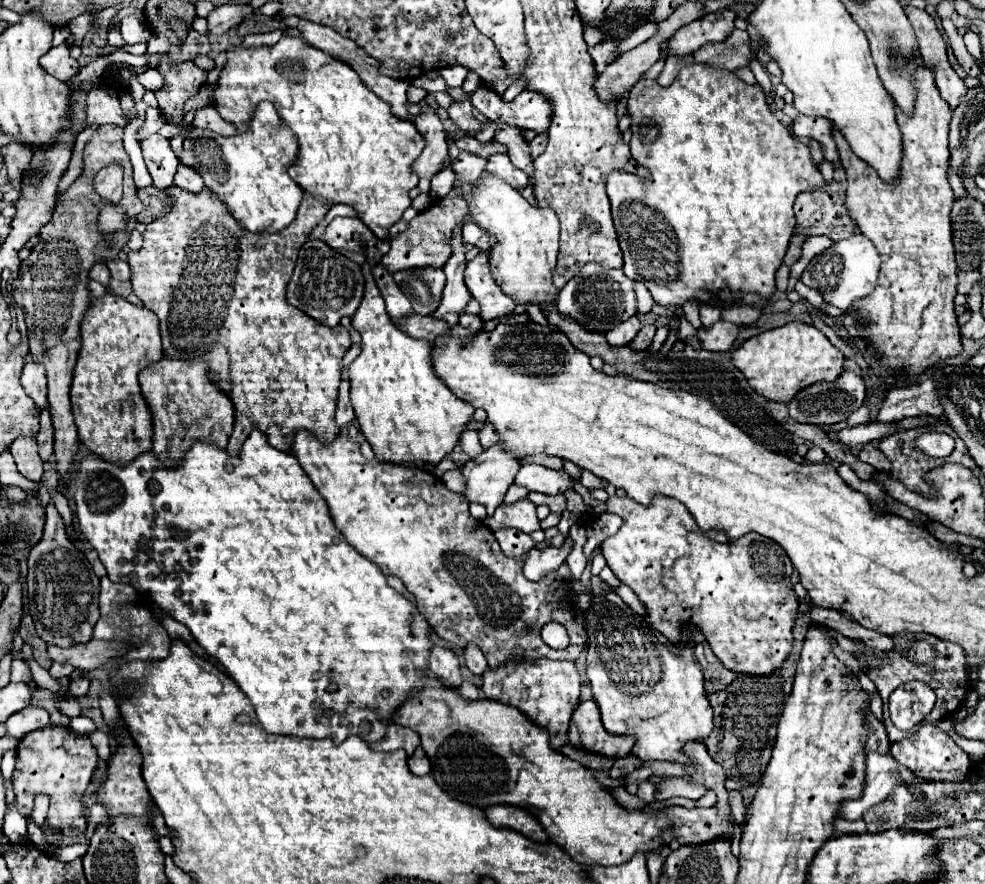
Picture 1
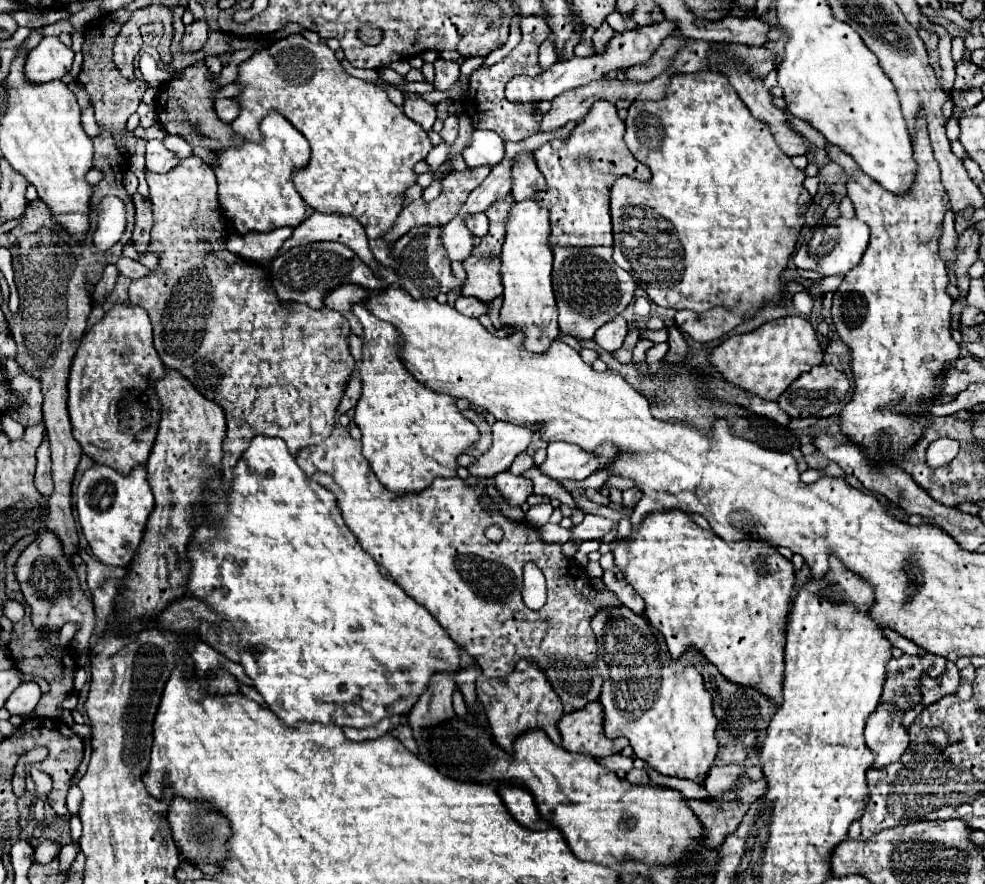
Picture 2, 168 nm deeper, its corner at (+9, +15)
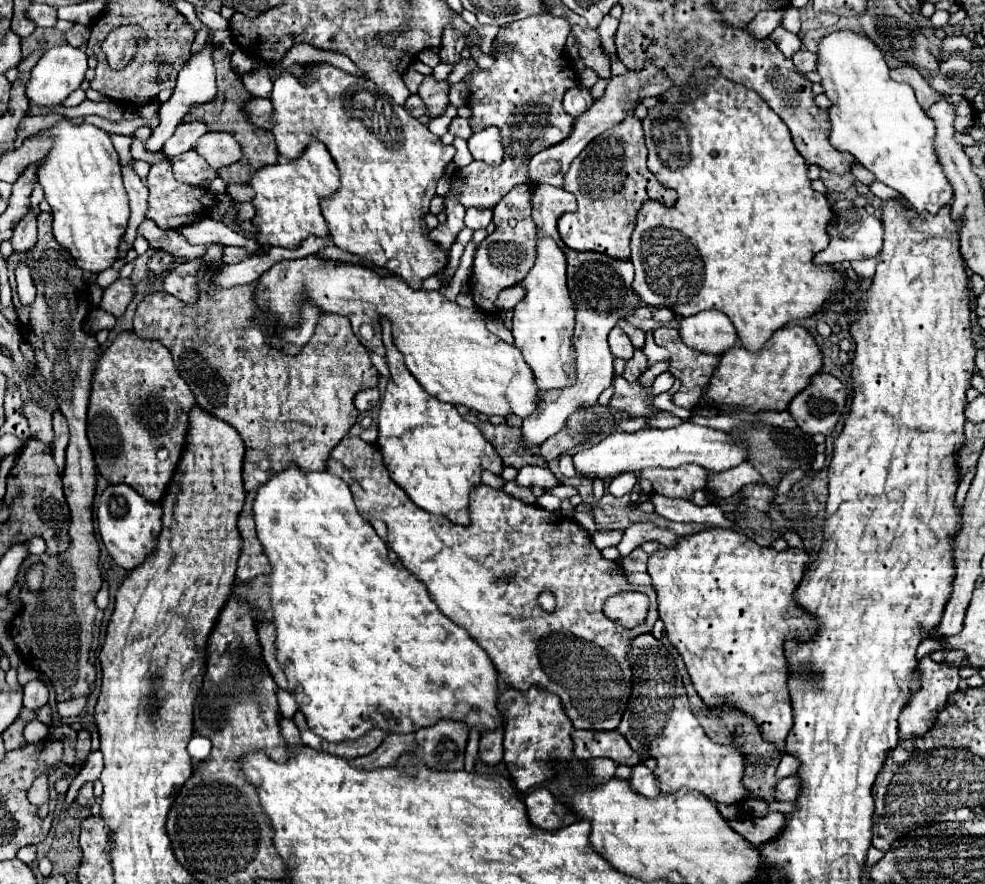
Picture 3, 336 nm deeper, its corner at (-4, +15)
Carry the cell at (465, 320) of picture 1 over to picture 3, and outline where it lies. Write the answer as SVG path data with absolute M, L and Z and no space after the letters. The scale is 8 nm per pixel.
M517 283L517 285L513 285L513 287L509 287L509 289L505 289L505 291L499 293L497 307L499 307L499 311L509 311L509 309L513 309L523 297L525 297L525 289L523 289L521 283Z

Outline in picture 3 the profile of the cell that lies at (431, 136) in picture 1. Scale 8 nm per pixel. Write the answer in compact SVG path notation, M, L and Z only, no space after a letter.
M427 75L419 87L419 97L425 101L425 105L429 107L427 115L421 121L431 121L435 117L439 117L447 103L449 103L449 83L447 81L437 81L433 75Z

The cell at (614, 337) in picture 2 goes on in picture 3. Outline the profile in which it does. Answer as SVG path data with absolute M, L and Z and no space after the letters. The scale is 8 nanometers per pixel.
M615 327L609 335L609 345L611 345L611 353L623 361L629 361L633 357L635 347L631 345L631 339L623 333L621 327Z

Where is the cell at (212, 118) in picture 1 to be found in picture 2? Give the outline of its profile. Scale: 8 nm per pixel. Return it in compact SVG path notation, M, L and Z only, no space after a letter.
M216 99L214 111L224 123L228 123L228 121L232 121L232 117L236 117L236 103L232 99Z

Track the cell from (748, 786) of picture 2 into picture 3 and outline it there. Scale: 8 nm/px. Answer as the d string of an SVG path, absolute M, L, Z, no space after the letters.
M797 775L781 779L775 789L777 801L795 801L799 797L799 793L801 793L801 781Z

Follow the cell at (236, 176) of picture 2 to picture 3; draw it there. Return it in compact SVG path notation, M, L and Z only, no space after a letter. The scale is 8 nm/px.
M313 139L297 161L281 161L273 167L261 167L251 177L249 185L255 189L253 205L257 207L257 215L253 223L259 227L257 241L261 245L297 249L309 235L325 237L329 233L319 201L331 197L341 187L341 181L339 169L321 141Z

